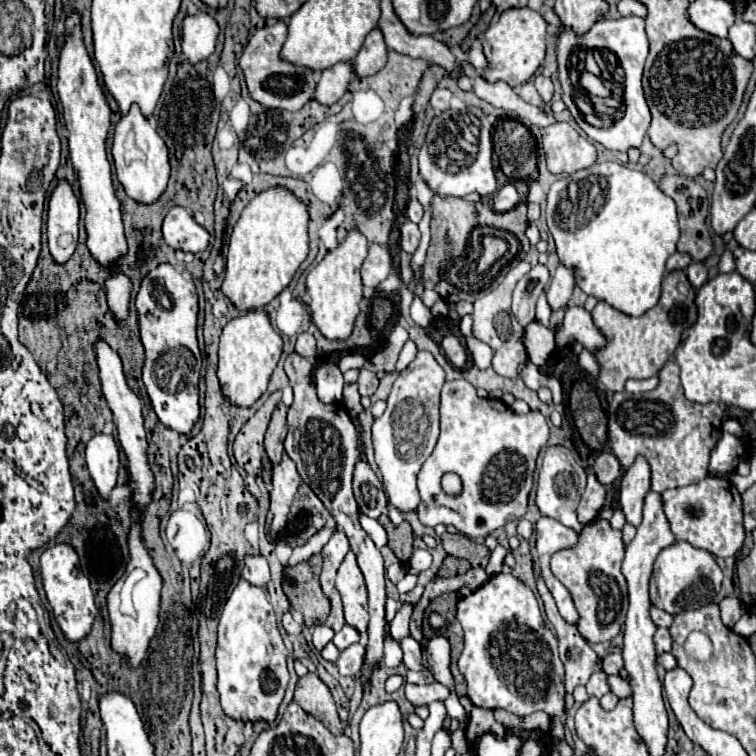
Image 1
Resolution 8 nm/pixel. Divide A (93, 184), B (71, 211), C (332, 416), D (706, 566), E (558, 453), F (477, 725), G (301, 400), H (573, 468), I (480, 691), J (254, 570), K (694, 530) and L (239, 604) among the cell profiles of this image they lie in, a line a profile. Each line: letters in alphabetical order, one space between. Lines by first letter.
A
B
C G
D
E H
F
I
J
K
L

